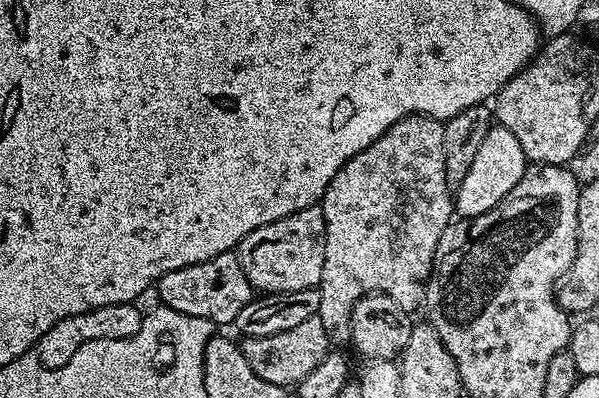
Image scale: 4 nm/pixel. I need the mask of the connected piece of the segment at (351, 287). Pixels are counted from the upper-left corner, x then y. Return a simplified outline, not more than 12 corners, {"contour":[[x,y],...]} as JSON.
{"contour":[[408,115],[333,175],[319,318],[424,304],[453,220],[444,122]]}

